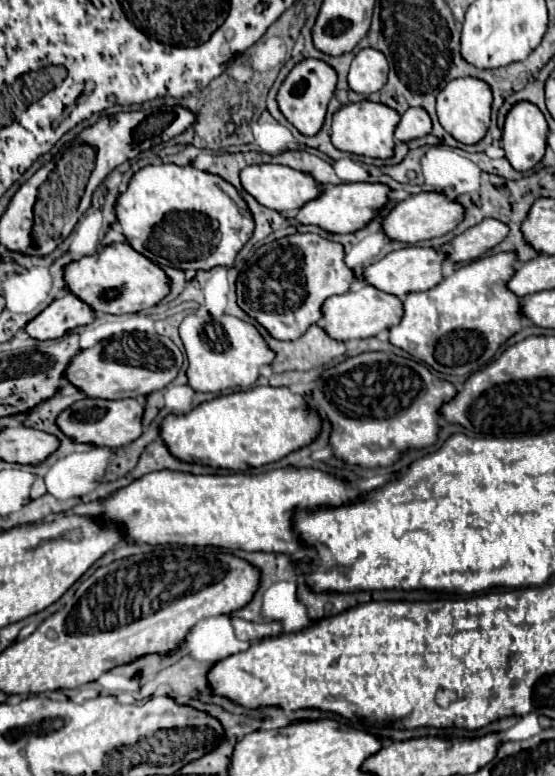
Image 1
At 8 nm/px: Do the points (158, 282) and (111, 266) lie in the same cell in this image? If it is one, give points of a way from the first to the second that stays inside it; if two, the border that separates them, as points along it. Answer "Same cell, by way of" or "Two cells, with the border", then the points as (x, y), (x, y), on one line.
Same cell, by way of (133, 279)

